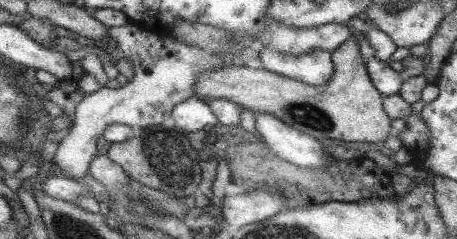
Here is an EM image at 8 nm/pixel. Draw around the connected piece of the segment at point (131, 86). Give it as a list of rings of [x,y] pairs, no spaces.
[[[133,24],[119,27],[108,27],[109,36],[112,44],[115,44],[122,51],[123,56],[129,59],[133,68],[133,77],[125,82],[117,89],[109,89],[107,86],[100,88],[98,91],[91,92],[83,96],[79,103],[75,106],[73,113],[73,122],[65,132],[64,137],[58,143],[55,151],[53,165],[59,167],[66,178],[81,179],[86,173],[86,169],[92,158],[96,155],[96,141],[105,130],[105,127],[111,125],[126,125],[132,129],[160,127],[168,125],[170,121],[170,113],[173,107],[178,103],[185,101],[188,97],[194,97],[194,85],[196,79],[201,72],[205,70],[217,70],[223,66],[231,66],[232,63],[227,57],[219,57],[219,55],[211,55],[198,45],[187,45],[172,39],[168,35],[160,35],[141,29]]]

